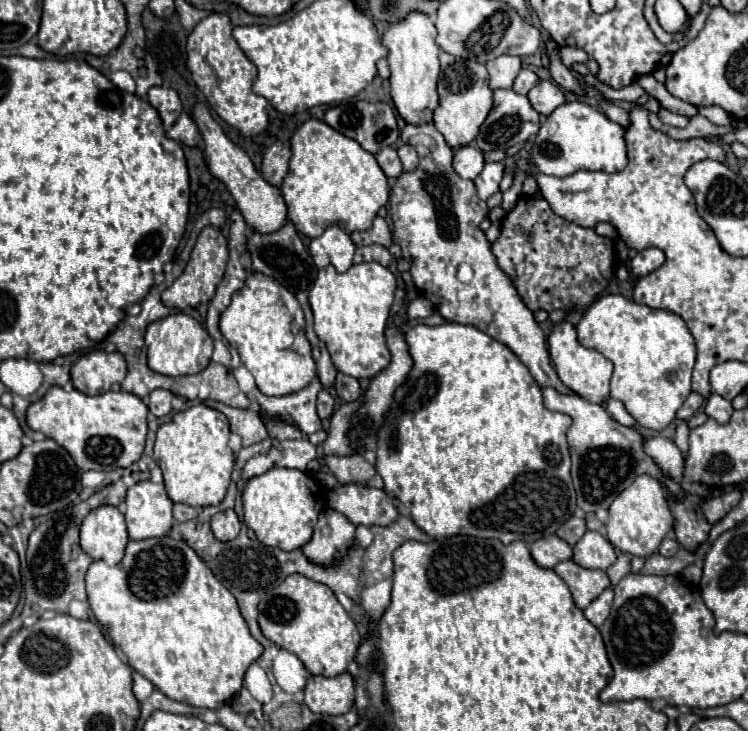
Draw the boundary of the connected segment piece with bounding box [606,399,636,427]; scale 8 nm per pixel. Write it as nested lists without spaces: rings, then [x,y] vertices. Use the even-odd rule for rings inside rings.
[[[608,399],[606,409],[608,409],[608,413],[612,413],[612,417],[614,417],[618,423],[622,423],[622,425],[626,425],[626,427],[634,427],[634,425],[636,425],[636,421],[632,419],[632,415],[624,409],[624,405],[622,405],[620,401]]]

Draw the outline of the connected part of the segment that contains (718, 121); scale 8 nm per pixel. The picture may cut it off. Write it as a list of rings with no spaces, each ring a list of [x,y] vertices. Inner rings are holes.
[[[698,107],[698,113],[704,115],[708,121],[712,121],[714,125],[730,125],[732,123],[732,115],[720,107]]]

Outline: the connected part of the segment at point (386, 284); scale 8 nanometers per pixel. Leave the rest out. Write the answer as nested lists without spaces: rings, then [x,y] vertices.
[[[374,261],[352,265],[346,273],[338,273],[332,265],[318,271],[318,279],[308,295],[312,313],[314,313],[314,331],[320,337],[320,341],[326,343],[332,363],[340,373],[350,375],[354,379],[372,379],[390,363],[390,351],[386,347],[384,329],[390,317],[394,289],[396,289],[396,277],[392,275],[392,271]]]

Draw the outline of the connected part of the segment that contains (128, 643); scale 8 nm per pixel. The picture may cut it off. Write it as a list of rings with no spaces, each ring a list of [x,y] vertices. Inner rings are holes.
[[[168,535],[128,541],[124,561],[118,565],[94,561],[86,573],[86,591],[96,621],[104,627],[108,639],[128,657],[130,667],[174,701],[208,709],[222,707],[240,693],[246,669],[262,653],[262,645],[250,635],[234,595],[184,541]]]

